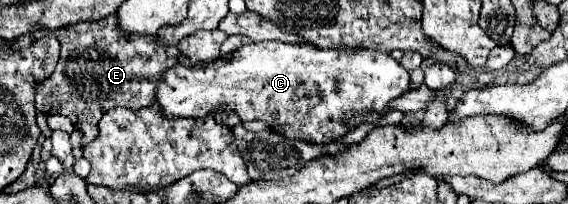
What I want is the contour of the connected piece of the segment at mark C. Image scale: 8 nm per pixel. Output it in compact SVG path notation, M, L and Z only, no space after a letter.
M266 41L240 47L228 59L194 67L176 63L160 79L156 103L170 117L204 117L228 107L242 121L266 121L270 129L278 129L288 139L328 145L350 131L350 119L370 111L382 113L408 87L408 71L392 55L378 49L320 49L310 43Z

